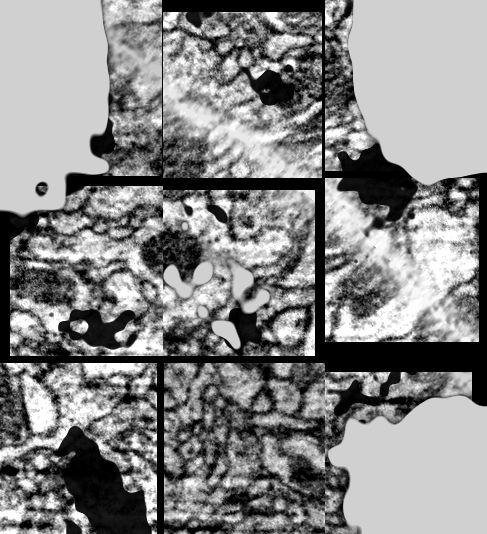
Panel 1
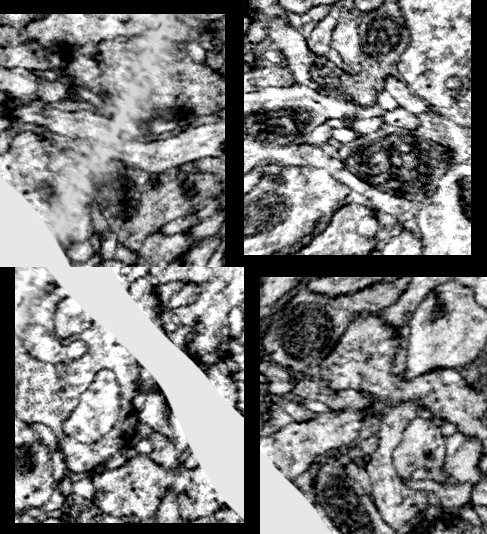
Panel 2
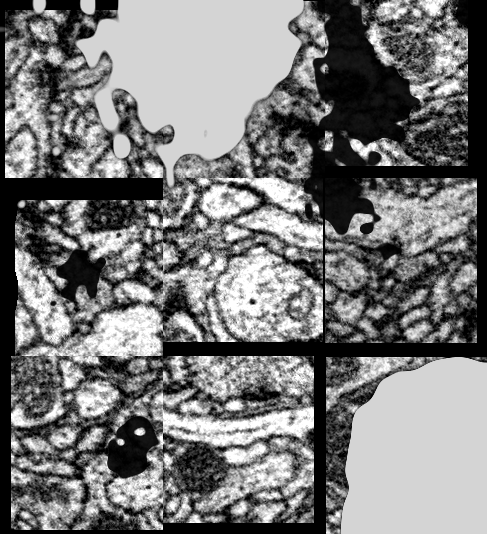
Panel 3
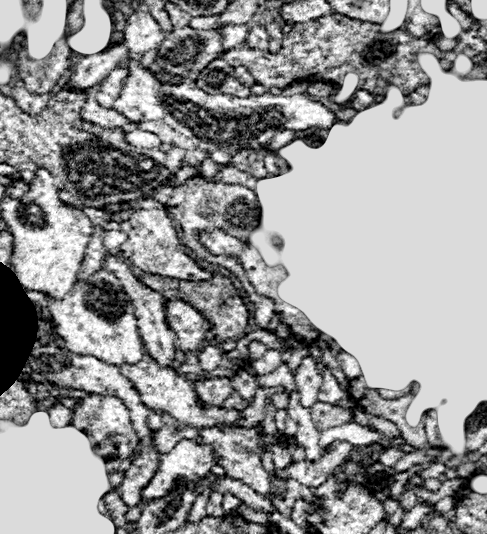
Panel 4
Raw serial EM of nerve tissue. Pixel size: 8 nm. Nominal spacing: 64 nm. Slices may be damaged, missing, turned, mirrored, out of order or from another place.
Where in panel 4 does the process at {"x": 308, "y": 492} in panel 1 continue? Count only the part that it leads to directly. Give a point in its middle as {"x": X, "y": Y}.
{"x": 190, "y": 460}

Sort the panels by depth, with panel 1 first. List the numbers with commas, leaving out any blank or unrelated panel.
1, 4, 2, 3

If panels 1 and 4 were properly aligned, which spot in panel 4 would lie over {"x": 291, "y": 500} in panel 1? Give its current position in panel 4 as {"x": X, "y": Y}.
{"x": 199, "y": 499}

